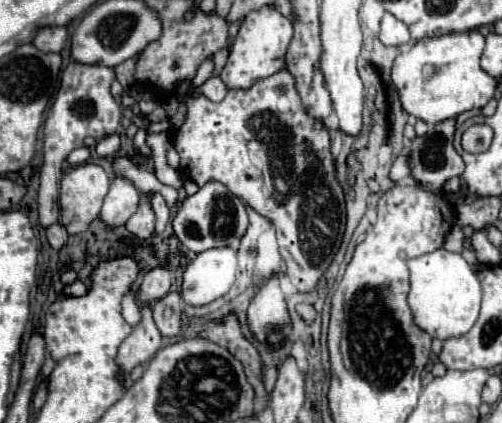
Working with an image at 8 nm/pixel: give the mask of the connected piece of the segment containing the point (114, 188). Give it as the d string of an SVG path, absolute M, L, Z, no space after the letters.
M116 178L110 184L110 192L104 198L104 206L100 210L100 220L108 228L116 228L126 224L126 220L138 208L140 192L128 178Z

